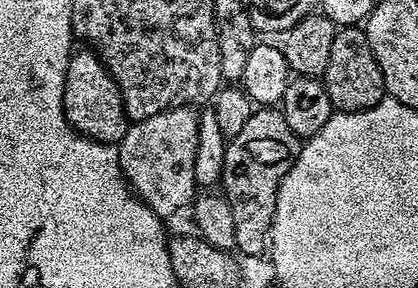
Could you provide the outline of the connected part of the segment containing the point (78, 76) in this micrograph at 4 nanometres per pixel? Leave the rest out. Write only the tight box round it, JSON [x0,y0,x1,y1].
[62,50,130,145]

